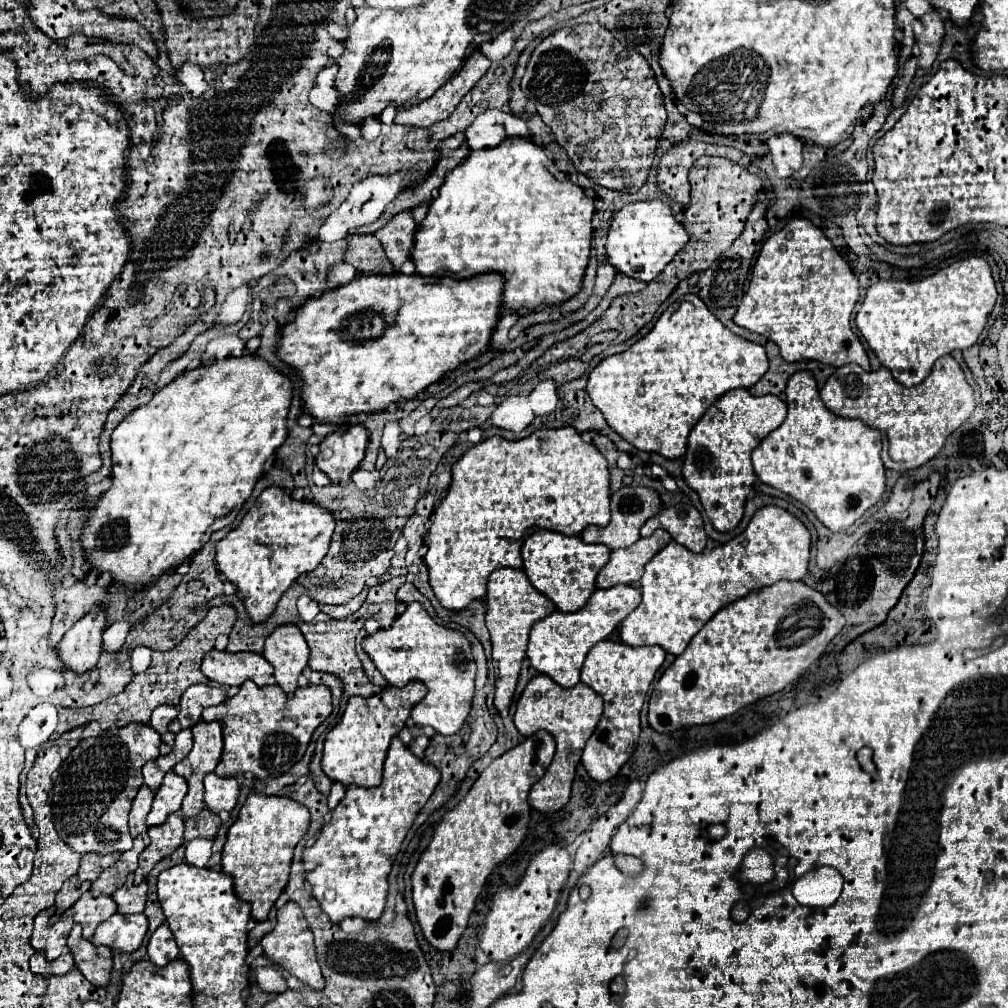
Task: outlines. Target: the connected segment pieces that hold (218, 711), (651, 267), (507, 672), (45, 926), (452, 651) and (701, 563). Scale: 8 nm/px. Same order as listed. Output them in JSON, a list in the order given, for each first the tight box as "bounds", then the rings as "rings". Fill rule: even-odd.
[{"bounds":[201,682,333,780],"rings":[[[245,682],[233,698],[225,700],[223,704],[219,704],[215,708],[207,708],[201,716],[203,722],[221,722],[221,728],[223,728],[223,756],[221,756],[221,762],[217,764],[217,768],[215,768],[215,774],[219,774],[219,776],[251,774],[255,778],[265,780],[271,774],[275,774],[275,778],[277,778],[277,776],[289,772],[303,758],[315,728],[331,712],[333,712],[333,704],[331,704],[331,692],[329,692],[327,686],[297,688],[295,696],[289,700],[289,710],[287,710],[287,696],[281,690],[281,686],[269,684],[269,686],[259,688],[253,682]]]},{"bounds":[607,198,689,282],"rings":[[[659,198],[645,202],[625,204],[611,220],[607,234],[607,258],[611,266],[629,278],[651,282],[663,268],[673,260],[673,256],[689,242],[685,228],[673,218],[671,206]]]},{"bounds":[485,568,555,712],"rings":[[[499,568],[489,576],[485,602],[487,602],[485,620],[491,634],[493,660],[497,662],[497,668],[499,668],[499,678],[495,682],[495,708],[503,712],[503,710],[509,710],[513,702],[531,626],[541,618],[549,616],[551,612],[555,612],[555,604],[527,580],[523,570],[517,570],[517,568]]]},{"bounds":[31,908,73,962],"rings":[[[53,908],[43,910],[37,918],[35,918],[35,930],[31,936],[31,946],[37,952],[45,952],[47,962],[59,958],[65,948],[67,948],[67,938],[73,926],[73,918],[61,916],[59,922],[55,922],[53,926],[49,924],[49,918],[55,914]]]},{"bounds":[363,602,475,736],"rings":[[[411,602],[389,630],[379,630],[367,636],[363,640],[363,650],[387,682],[405,686],[411,680],[419,680],[427,686],[427,696],[411,710],[411,720],[417,726],[431,726],[443,736],[451,736],[461,730],[469,716],[475,692],[475,660],[471,644],[461,632],[435,624],[419,602]]]},{"bounds":[621,506,811,656],"rings":[[[763,506],[755,512],[749,526],[743,534],[729,540],[723,546],[717,546],[709,552],[695,554],[677,542],[669,542],[663,552],[659,552],[651,562],[645,566],[645,574],[641,578],[641,604],[621,622],[621,640],[629,646],[649,646],[657,644],[665,652],[675,656],[683,654],[691,638],[703,628],[703,624],[713,618],[721,608],[727,604],[745,598],[753,590],[761,590],[763,586],[771,586],[779,580],[801,580],[807,574],[809,566],[809,550],[811,550],[811,536],[809,530],[799,522],[791,512],[779,506]]]}]

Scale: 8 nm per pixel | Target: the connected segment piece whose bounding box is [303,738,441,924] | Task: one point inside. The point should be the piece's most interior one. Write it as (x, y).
(352, 858)

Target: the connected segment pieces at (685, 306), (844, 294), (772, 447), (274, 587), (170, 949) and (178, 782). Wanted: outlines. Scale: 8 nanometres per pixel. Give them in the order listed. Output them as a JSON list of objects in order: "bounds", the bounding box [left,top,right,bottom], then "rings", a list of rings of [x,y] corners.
[{"bounds":[587,294,769,460],"rings":[[[687,294],[687,298],[679,302],[679,308],[671,316],[661,316],[645,338],[635,342],[625,352],[601,360],[589,374],[587,394],[603,412],[607,424],[637,450],[657,452],[667,460],[677,460],[683,458],[689,432],[705,414],[705,410],[725,392],[735,388],[751,388],[757,384],[767,368],[769,360],[761,344],[753,344],[729,332],[707,310],[699,296]]]},{"bounds":[733,218,871,372],"rings":[[[795,218],[783,230],[775,232],[765,240],[751,272],[749,290],[743,296],[733,320],[737,326],[773,340],[787,362],[817,360],[823,364],[831,364],[835,368],[855,362],[865,372],[869,372],[871,366],[865,348],[853,334],[849,324],[857,300],[859,300],[859,282],[851,272],[851,268],[847,266],[847,262],[839,256],[839,252],[833,248],[833,244],[825,238],[825,234],[819,228],[815,228],[805,218]]]},{"bounds":[751,370,885,532],"rings":[[[801,370],[795,372],[785,388],[785,402],[789,406],[785,422],[773,430],[751,454],[751,462],[755,468],[755,474],[761,482],[767,486],[773,486],[791,498],[805,504],[831,532],[847,530],[855,524],[857,518],[863,516],[865,510],[869,510],[881,494],[885,492],[885,468],[881,462],[881,432],[871,430],[861,420],[849,420],[839,418],[833,412],[827,410],[823,400],[819,398],[817,382],[811,372]]]},{"bounds":[217,488,335,624],"rings":[[[281,488],[261,492],[257,506],[251,506],[241,524],[217,542],[217,570],[241,594],[253,624],[265,622],[283,592],[305,572],[315,570],[329,550],[335,528],[333,514],[315,502],[293,500]]]},{"bounds":[147,924,179,966],"rings":[[[161,924],[151,940],[149,940],[149,946],[147,946],[147,958],[157,964],[157,966],[167,966],[171,960],[175,960],[179,954],[179,948],[175,944],[175,938],[173,938],[173,932],[169,930],[167,924]]]},{"bounds":[147,772,187,826],"rings":[[[167,772],[163,778],[161,788],[155,792],[153,808],[147,814],[147,826],[159,826],[167,820],[169,814],[177,812],[181,806],[181,800],[187,794],[187,782],[183,776],[177,776],[173,772]]]}]

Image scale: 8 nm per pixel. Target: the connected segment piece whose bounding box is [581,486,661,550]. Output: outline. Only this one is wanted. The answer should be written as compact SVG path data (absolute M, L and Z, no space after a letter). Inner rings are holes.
M633 486L621 488L621 490L617 490L611 496L611 522L609 522L609 526L605 526L605 528L589 526L589 528L585 528L581 532L581 538L587 544L605 544L611 550L615 550L615 548L629 548L629 546L633 546L641 538L639 536L641 526L649 518L659 514L659 510L661 510L661 500L659 500L659 494L655 490L651 490L651 488L633 488Z

